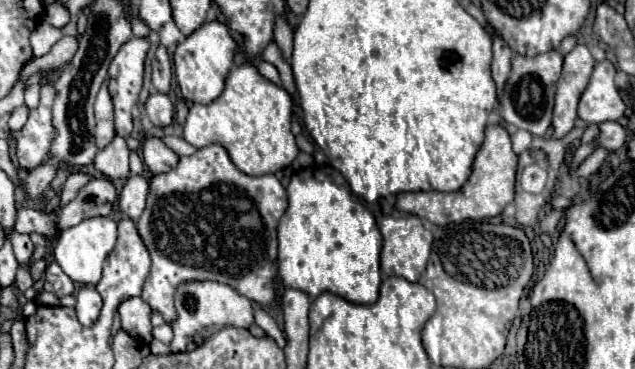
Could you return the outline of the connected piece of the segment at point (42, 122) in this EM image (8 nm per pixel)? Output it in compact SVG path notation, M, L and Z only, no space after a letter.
M46 78L40 88L40 104L34 110L30 110L28 122L22 130L16 132L18 162L26 170L34 170L50 158L50 144L56 136L56 128L52 124L54 96L54 82Z

